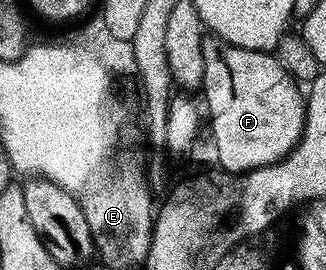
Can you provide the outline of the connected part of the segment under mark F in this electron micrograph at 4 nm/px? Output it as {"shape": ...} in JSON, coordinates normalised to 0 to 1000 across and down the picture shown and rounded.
{"shape":[[[644,130],[623,170],[623,244],[635,474],[653,485],[653,548],[687,633],[767,637],[856,600],[923,519],[939,359],[847,204],[727,178]]]}

